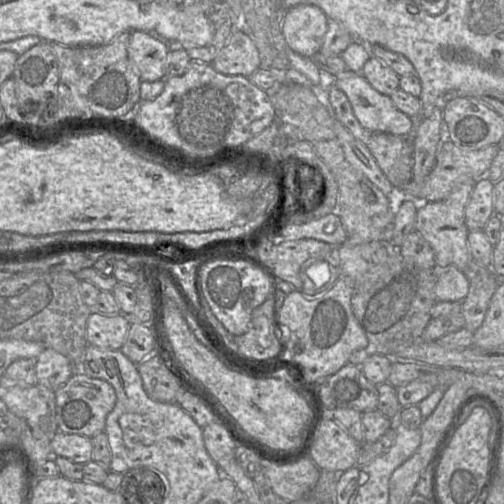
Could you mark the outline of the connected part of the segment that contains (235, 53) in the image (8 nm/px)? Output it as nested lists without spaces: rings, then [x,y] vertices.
[[[235,29],[212,67],[225,75],[250,77],[260,67],[258,50],[252,38],[242,29]]]

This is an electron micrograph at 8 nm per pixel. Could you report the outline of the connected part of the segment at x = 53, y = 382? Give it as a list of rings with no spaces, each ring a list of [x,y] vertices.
[[[45,348],[36,358],[38,384],[56,391],[73,375],[73,365],[63,354]]]

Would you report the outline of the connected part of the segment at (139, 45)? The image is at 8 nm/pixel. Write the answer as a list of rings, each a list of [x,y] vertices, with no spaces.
[[[131,31],[129,58],[142,81],[164,80],[164,64],[169,52],[170,44],[155,34]]]

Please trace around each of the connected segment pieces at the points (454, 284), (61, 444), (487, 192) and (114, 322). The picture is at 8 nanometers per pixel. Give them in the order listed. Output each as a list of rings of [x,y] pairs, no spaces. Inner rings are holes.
[[[453,265],[438,268],[434,293],[438,301],[462,302],[469,290],[468,277]]]
[[[57,432],[51,441],[54,455],[85,464],[92,460],[93,444],[91,437]]]
[[[486,177],[475,182],[465,208],[465,224],[469,231],[482,230],[490,217],[495,214],[493,189],[494,183]]]
[[[90,314],[86,326],[88,344],[102,349],[120,350],[126,341],[130,323],[120,314]]]

